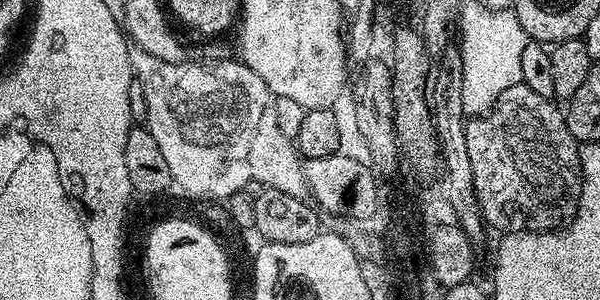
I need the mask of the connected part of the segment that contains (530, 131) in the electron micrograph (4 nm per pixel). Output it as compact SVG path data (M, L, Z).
M510 84L504 92L500 92L497 98L488 109L481 113L473 115L465 123L467 146L469 159L472 162L472 180L475 184L476 200L479 202L479 208L482 211L482 219L487 227L502 230L501 232L541 232L543 230L556 230L565 227L570 219L578 212L578 197L582 191L582 165L580 156L582 151L580 144L568 132L565 113L560 109L557 101L540 96L540 92L532 92L532 88L521 84Z

